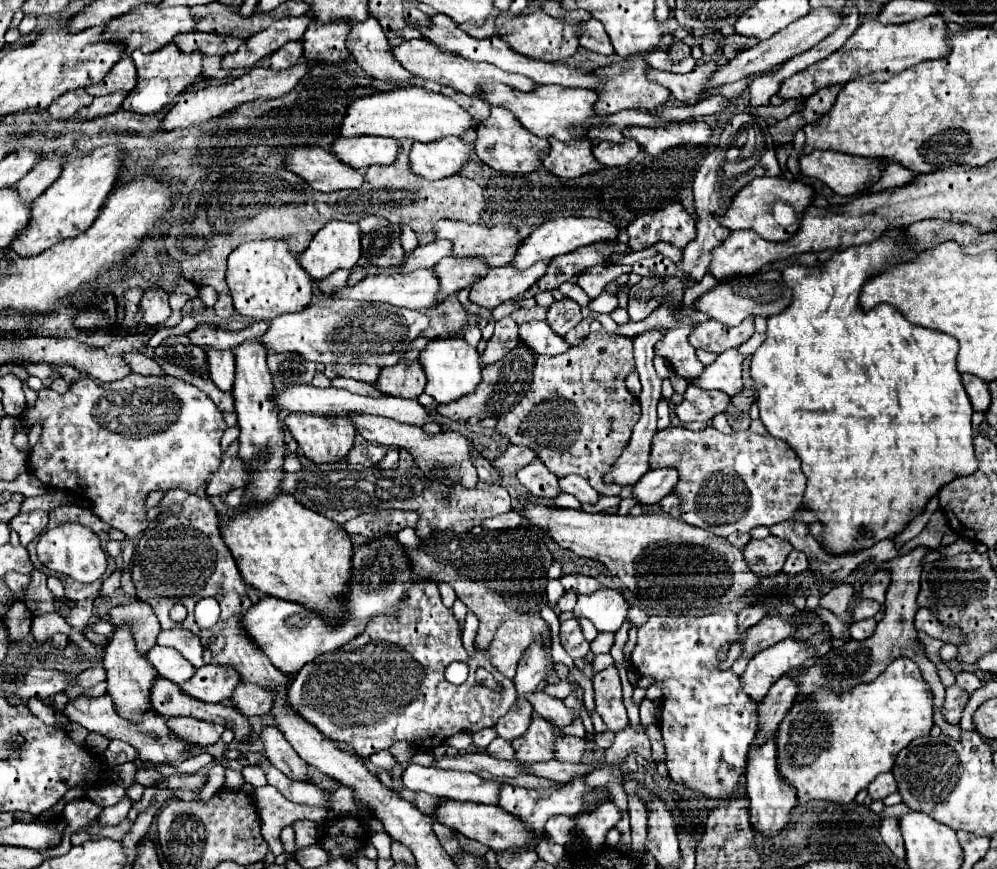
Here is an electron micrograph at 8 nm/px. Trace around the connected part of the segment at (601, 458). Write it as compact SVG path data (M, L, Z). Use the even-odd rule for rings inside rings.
M606 330L592 332L578 346L572 346L570 352L558 356L538 356L530 390L512 412L500 418L496 430L508 436L512 444L528 446L534 452L538 452L546 468L558 478L566 474L580 474L602 496L618 496L622 492L622 486L608 486L602 478L606 472L610 472L610 468L620 458L626 444L630 442L632 428L640 416L638 398L632 392L628 392L624 384L626 376L632 372L636 372L636 364L632 356L632 340L624 336L612 336Z

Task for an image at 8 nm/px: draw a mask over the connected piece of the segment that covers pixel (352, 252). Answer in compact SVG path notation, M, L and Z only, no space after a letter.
M328 220L322 230L312 238L310 246L298 256L300 266L314 278L322 280L338 268L352 270L360 258L360 226L356 222L342 222L342 220Z

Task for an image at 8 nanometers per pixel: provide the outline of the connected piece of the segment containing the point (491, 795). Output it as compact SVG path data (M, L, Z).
M408 764L408 768L402 774L402 782L408 790L426 792L430 796L450 800L480 804L496 804L498 800L498 782L484 780L472 772Z

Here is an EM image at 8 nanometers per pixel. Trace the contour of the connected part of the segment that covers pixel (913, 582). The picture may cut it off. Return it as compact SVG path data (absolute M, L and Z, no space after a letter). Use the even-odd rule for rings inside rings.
M916 546L914 550L906 552L904 556L898 556L894 558L894 562L888 564L888 570L892 574L892 582L886 590L886 616L878 622L876 626L876 632L862 640L862 642L846 642L846 644L840 644L836 648L832 648L826 656L822 656L818 660L818 664L810 666L804 674L800 674L798 682L798 694L796 694L796 700L802 700L806 698L808 694L814 692L814 688L818 688L818 684L822 684L822 688L838 688L838 690L844 690L844 688L852 688L852 684L858 684L858 682L870 682L874 680L886 666L890 660L898 658L898 656L910 656L912 660L916 660L916 664L920 666L922 670L922 676L924 680L930 684L930 690L934 694L934 706L936 706L936 724L942 724L946 726L944 732L948 736L952 736L954 740L960 736L960 728L958 726L950 726L944 722L944 716L940 714L942 712L942 704L944 704L944 684L938 676L938 668L934 662L930 662L926 656L914 656L914 640L916 640L916 628L914 628L914 616L918 612L918 602L916 602L916 596L918 596L918 590L920 590L920 572L922 572L922 558L930 552L930 548L926 546Z

